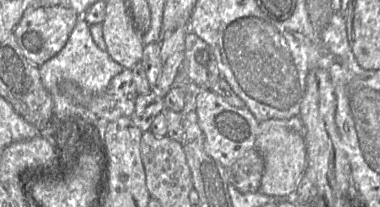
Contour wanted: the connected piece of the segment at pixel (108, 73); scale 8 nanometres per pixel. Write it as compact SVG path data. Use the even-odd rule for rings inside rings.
M80 16L65 46L55 56L38 66L42 83L53 100L53 120L50 127L73 115L85 121L98 120L86 108L88 103L94 94L103 92L111 79L124 69L107 51L101 50L95 44L89 27L90 25Z

